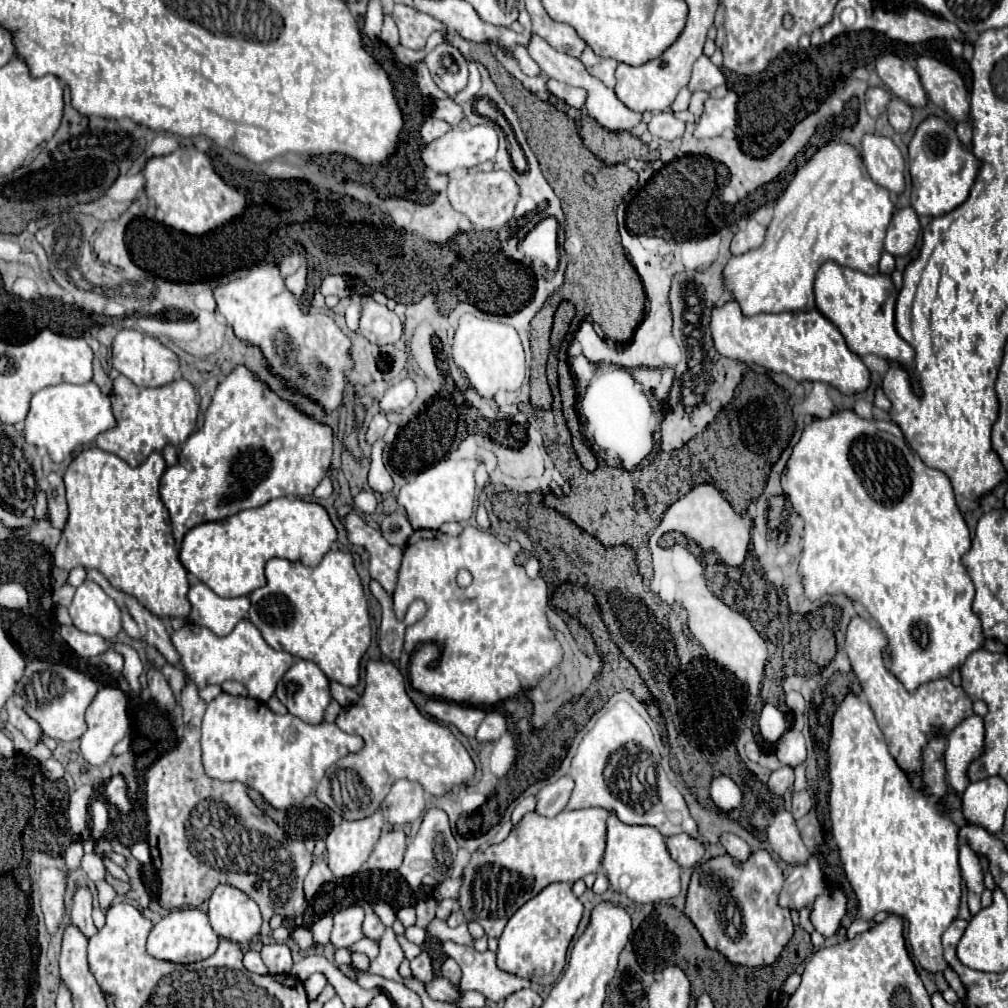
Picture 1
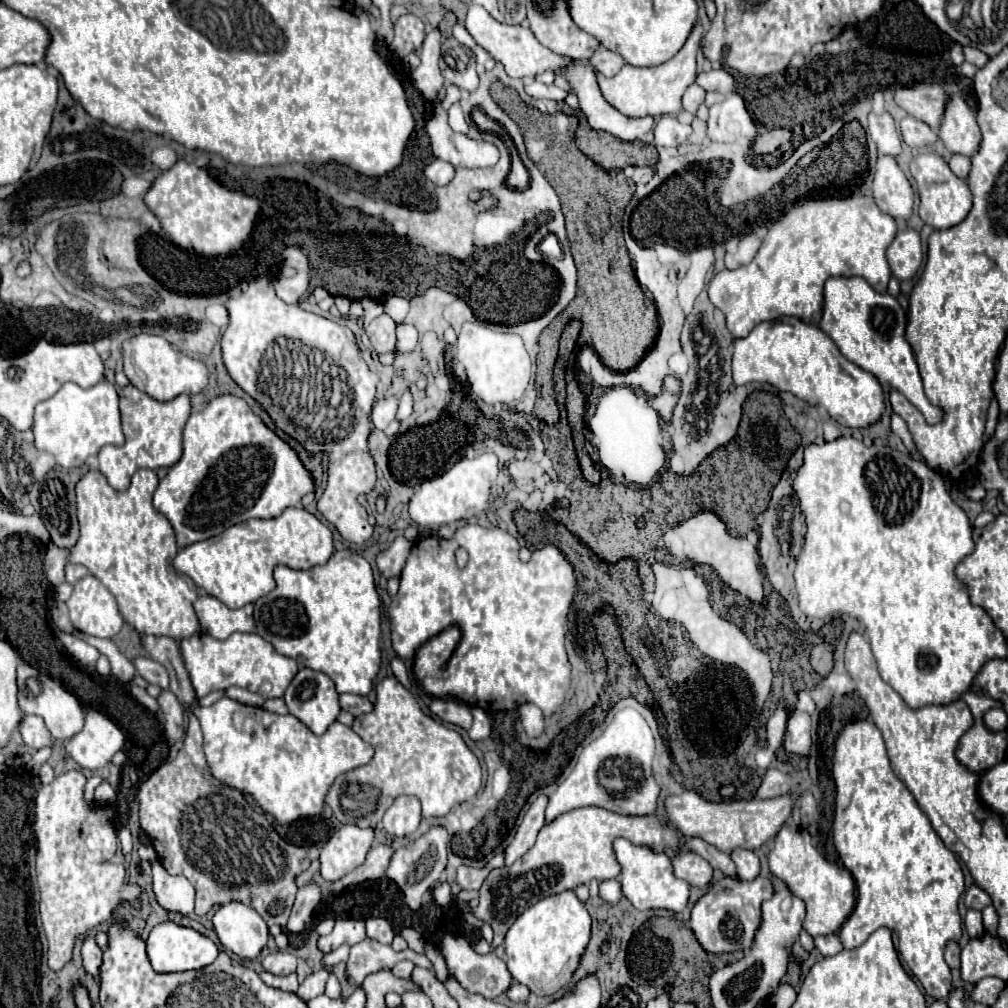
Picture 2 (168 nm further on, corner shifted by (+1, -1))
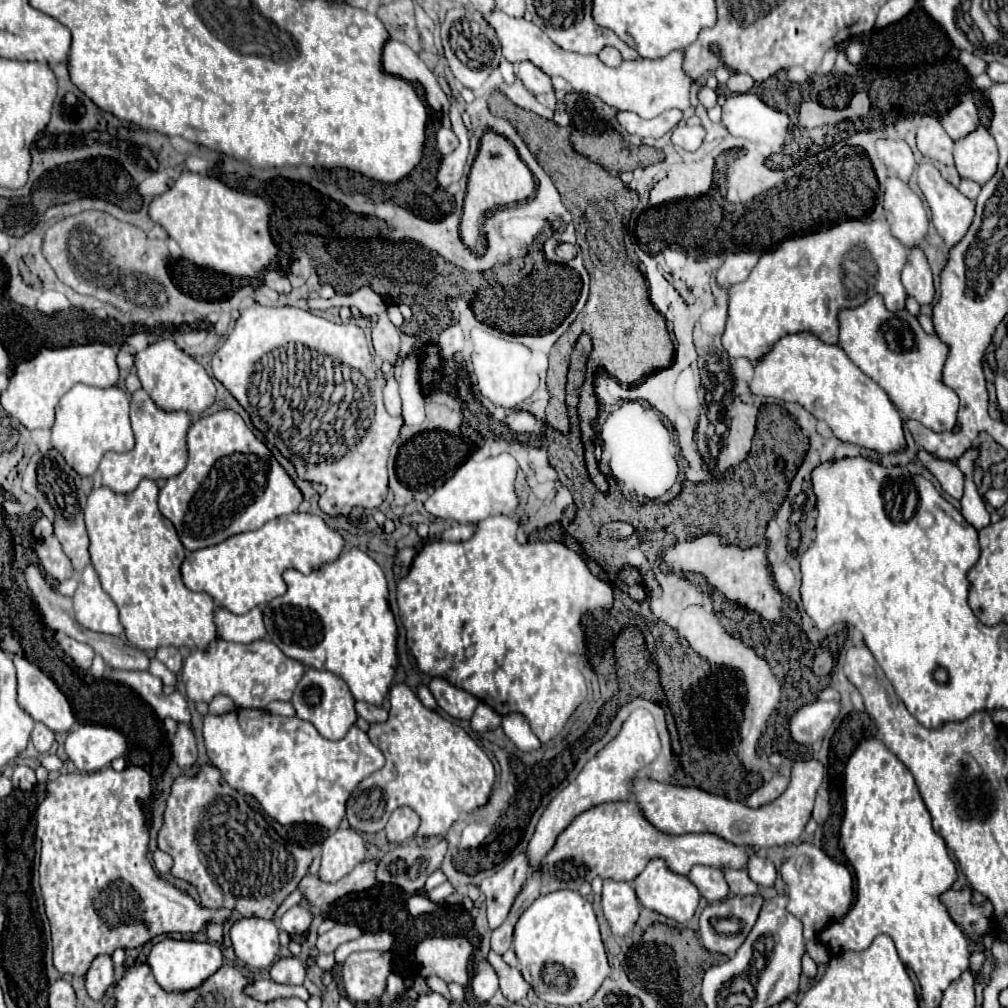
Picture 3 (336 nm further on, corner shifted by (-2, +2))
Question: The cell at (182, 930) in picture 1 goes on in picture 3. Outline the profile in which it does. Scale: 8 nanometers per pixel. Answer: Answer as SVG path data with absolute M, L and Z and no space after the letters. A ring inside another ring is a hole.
M163 939L161 943L153 945L151 955L147 959L157 983L165 991L191 991L197 989L209 979L221 965L223 965L223 955L219 945L215 943L197 943L197 941L175 941L175 939Z

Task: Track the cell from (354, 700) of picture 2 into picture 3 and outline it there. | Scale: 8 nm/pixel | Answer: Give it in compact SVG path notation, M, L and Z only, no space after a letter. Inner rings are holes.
M357 701L355 703L355 709L357 709L357 713L367 721L367 723L383 723L383 721L387 721L387 709L383 709L383 707L375 707L375 705L371 705L371 703L365 703L365 701Z

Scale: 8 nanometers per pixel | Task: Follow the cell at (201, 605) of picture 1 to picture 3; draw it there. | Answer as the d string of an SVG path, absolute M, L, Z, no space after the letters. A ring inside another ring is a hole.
M223 607L215 611L215 623L219 637L225 641L235 641L235 643L253 643L255 639L263 639L267 635L265 625L263 625L263 613L261 609L251 609L245 615L235 615Z

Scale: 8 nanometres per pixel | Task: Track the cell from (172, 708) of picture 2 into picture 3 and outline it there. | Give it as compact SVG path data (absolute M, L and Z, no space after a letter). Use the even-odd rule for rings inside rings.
M179 723L179 729L173 735L171 743L173 743L173 761L181 769L193 767L193 763L197 761L197 743L195 743L195 735L191 733L191 729Z

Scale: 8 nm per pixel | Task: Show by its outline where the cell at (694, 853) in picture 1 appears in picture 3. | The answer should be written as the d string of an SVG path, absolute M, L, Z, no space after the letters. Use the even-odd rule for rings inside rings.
M697 865L697 867L691 869L689 879L693 881L693 885L699 889L699 893L709 903L719 903L719 901L727 899L729 893L731 893L729 887L727 887L727 881L725 881L725 877L719 869Z

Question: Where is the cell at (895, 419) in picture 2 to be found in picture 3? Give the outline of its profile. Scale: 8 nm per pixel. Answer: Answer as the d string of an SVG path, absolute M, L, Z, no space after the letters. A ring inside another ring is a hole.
M919 451L919 459L927 465L927 469L937 477L937 481L941 483L941 489L951 495L953 499L961 499L963 497L963 473L959 471L959 467L951 461L939 461L935 457L931 457L927 451Z

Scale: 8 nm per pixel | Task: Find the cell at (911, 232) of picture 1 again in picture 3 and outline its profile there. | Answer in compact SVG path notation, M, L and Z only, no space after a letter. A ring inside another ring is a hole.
M911 249L907 265L901 275L905 291L919 303L919 305L931 305L935 297L931 267L923 255L921 249Z

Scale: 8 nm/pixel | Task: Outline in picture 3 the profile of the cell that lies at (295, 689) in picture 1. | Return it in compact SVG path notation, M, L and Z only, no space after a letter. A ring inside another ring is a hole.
M307 669L305 675L301 677L297 689L295 689L295 695L293 695L293 701L291 705L295 707L297 711L297 717L299 719L305 719L309 723L313 723L317 727L317 731L331 739L331 741L339 741L347 735L347 731L355 725L357 721L357 711L355 711L355 699L347 687L347 683L329 673L329 671L319 671L319 669Z

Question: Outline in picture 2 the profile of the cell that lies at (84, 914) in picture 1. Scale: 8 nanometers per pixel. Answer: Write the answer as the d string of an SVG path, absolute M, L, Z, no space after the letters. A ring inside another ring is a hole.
M88 934L82 942L82 958L84 958L84 968L92 976L98 976L98 966L102 962L102 950L94 942L94 938Z

